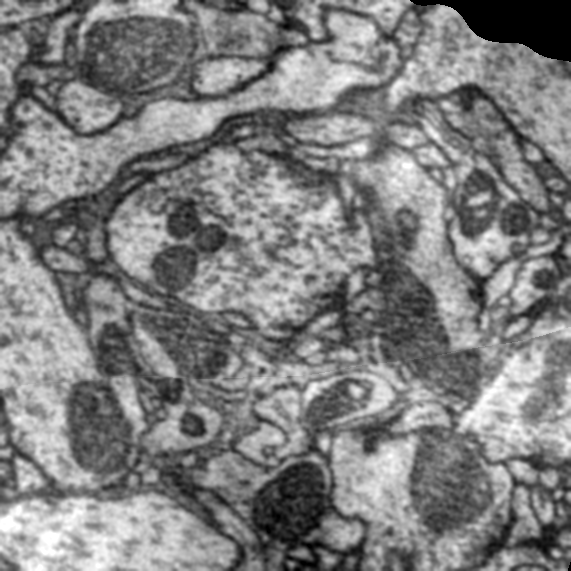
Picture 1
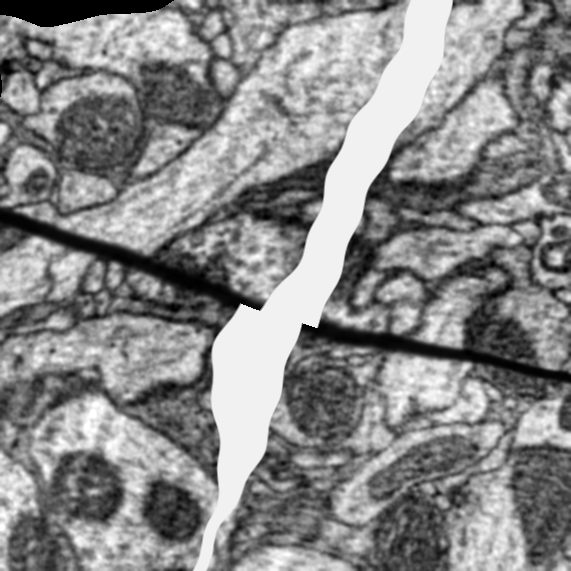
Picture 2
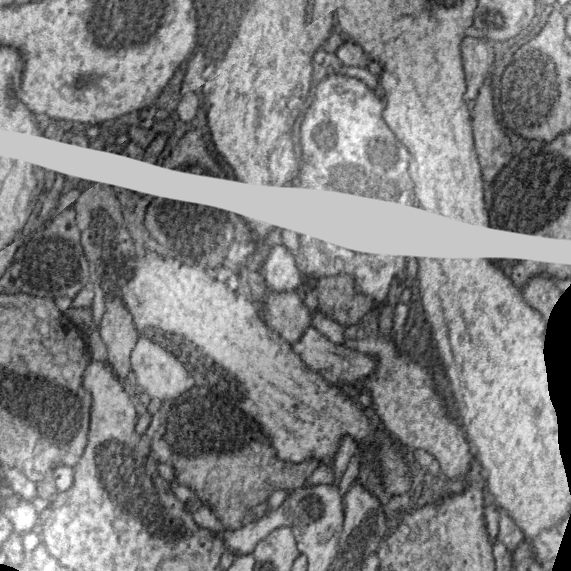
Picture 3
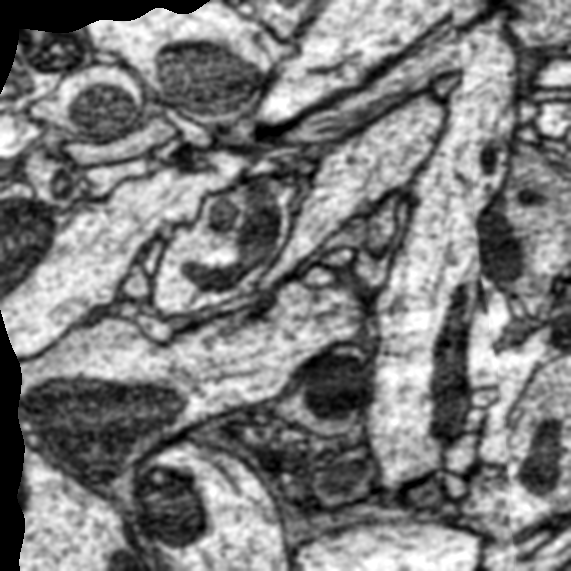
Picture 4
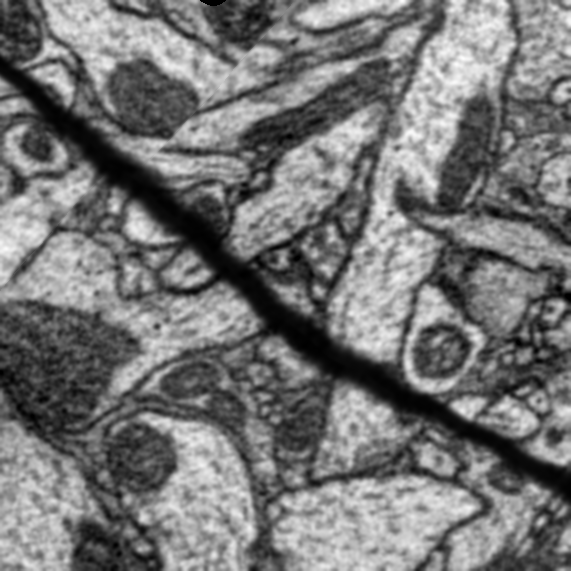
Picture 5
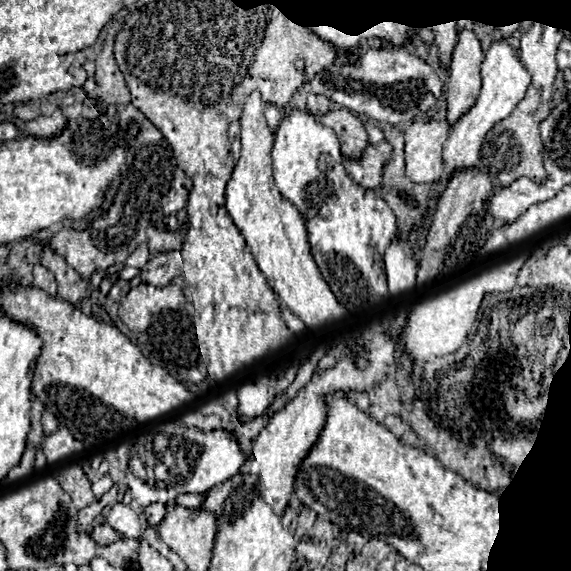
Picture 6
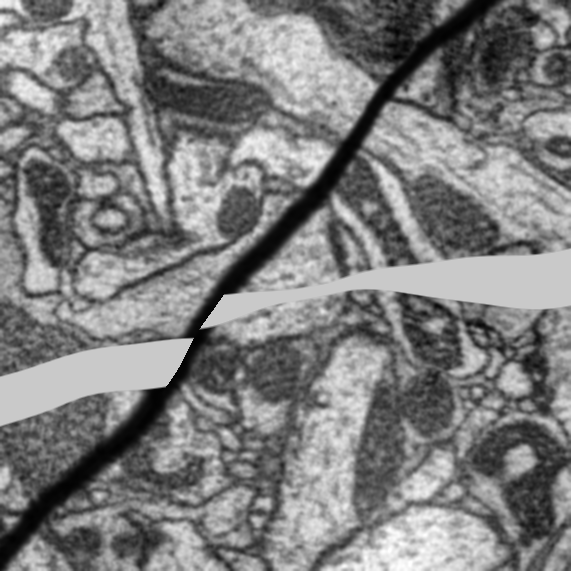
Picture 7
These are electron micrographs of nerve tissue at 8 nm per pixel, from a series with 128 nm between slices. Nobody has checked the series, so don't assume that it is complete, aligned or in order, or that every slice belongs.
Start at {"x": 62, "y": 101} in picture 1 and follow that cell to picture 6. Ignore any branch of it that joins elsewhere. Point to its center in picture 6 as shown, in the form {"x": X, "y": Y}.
{"x": 423, "y": 139}

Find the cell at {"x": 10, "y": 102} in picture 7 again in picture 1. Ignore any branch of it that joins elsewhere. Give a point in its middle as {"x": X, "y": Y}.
{"x": 215, "y": 76}

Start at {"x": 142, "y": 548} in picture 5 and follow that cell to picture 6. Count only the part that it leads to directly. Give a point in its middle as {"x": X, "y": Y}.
{"x": 3, "y": 132}

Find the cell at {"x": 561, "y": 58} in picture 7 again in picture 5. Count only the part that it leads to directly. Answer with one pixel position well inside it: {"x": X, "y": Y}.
{"x": 567, "y": 90}

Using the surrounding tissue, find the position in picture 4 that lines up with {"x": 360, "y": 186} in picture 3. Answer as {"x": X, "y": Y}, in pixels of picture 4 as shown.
{"x": 264, "y": 231}

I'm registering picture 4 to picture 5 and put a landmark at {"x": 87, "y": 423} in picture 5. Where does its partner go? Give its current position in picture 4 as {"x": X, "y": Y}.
{"x": 126, "y": 482}

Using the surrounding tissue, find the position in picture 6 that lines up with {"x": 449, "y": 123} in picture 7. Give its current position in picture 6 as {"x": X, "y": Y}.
{"x": 306, "y": 488}

